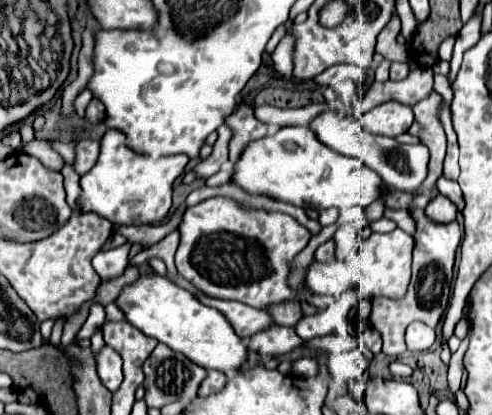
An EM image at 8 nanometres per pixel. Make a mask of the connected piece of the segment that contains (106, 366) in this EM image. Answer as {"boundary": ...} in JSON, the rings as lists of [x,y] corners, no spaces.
{"boundary":[[[102,346],[102,350],[96,354],[96,372],[102,380],[102,384],[110,390],[116,392],[122,382],[122,358],[112,350],[110,346]]]}

